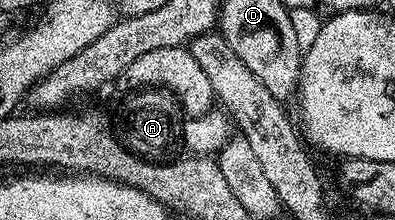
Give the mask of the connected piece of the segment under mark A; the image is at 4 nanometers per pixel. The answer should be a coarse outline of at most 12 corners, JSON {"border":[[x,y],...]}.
{"border":[[166,86],[134,91],[112,127],[142,160],[179,147],[183,101]]}

